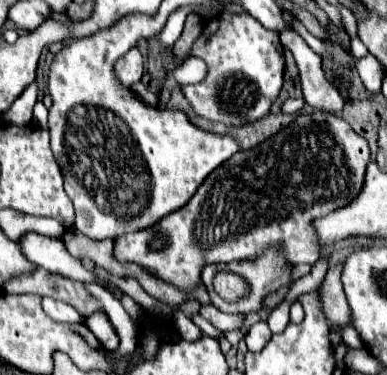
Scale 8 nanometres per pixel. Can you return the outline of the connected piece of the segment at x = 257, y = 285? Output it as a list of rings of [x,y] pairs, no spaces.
[[[274,245],[270,249],[266,249],[262,255],[258,257],[252,257],[252,259],[242,259],[242,261],[232,261],[230,265],[226,265],[226,269],[242,275],[248,279],[252,291],[248,297],[236,301],[236,303],[226,303],[224,299],[220,299],[218,295],[214,295],[214,289],[212,289],[212,277],[214,273],[218,271],[218,265],[204,265],[202,267],[202,283],[206,285],[206,291],[210,295],[210,303],[214,307],[218,307],[220,311],[226,311],[226,313],[260,313],[264,309],[264,299],[270,295],[270,293],[276,293],[278,289],[282,287],[290,287],[294,283],[294,277],[292,277],[292,269],[294,265],[290,265],[290,261],[284,261],[282,255],[276,255],[276,249]]]

